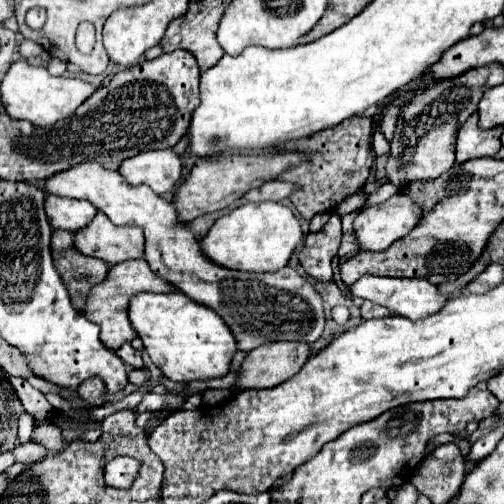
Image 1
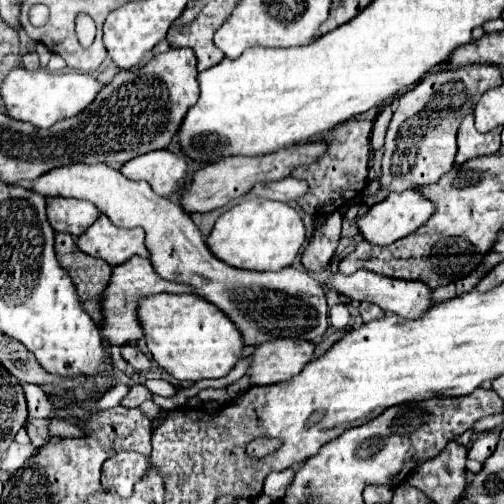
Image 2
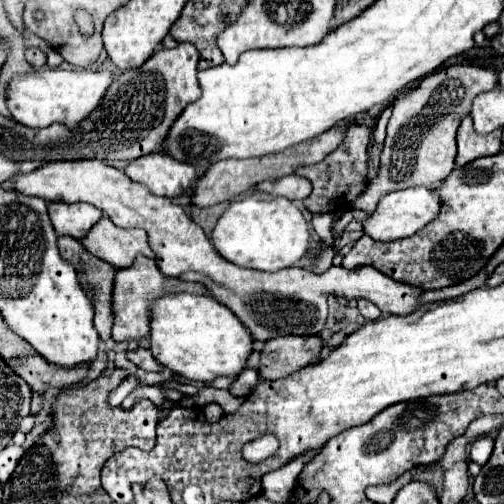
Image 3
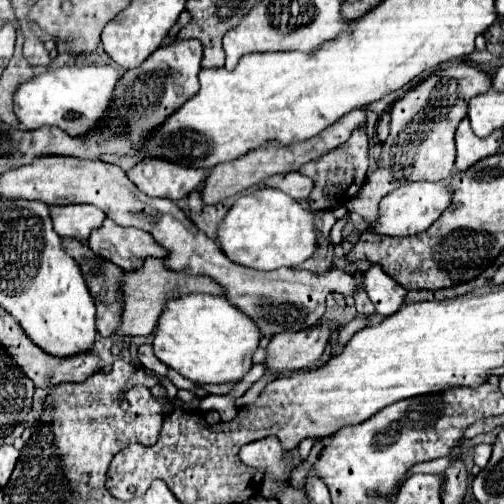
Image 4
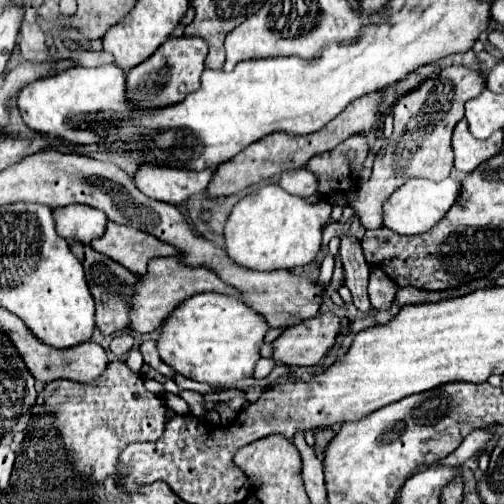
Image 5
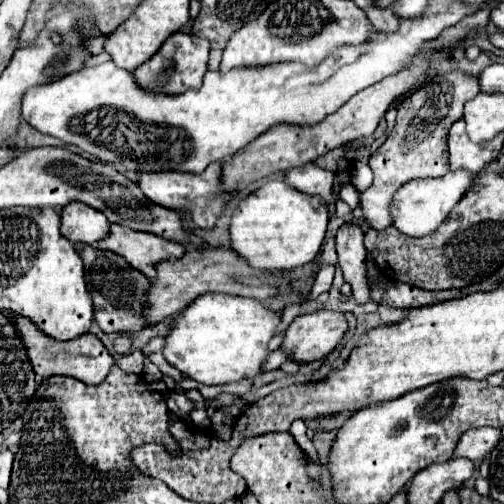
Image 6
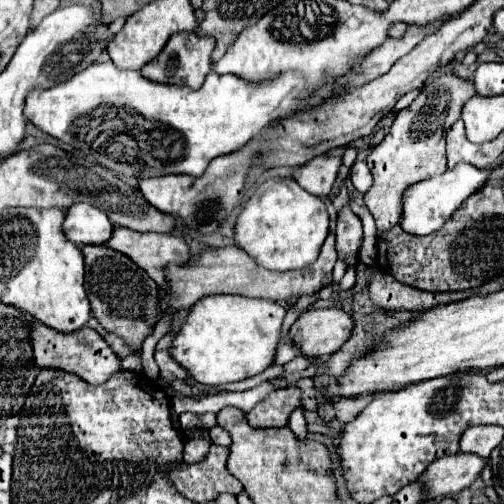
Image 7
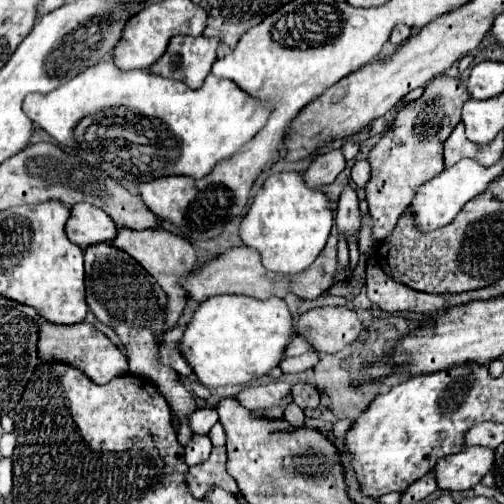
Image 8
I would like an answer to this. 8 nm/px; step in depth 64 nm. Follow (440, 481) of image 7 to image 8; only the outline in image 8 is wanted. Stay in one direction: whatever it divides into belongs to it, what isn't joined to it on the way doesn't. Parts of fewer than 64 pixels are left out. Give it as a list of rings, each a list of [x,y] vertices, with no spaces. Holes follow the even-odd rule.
[[[464,448],[464,452],[444,456],[434,466],[436,484],[444,492],[468,490],[492,468],[494,450],[490,448]]]

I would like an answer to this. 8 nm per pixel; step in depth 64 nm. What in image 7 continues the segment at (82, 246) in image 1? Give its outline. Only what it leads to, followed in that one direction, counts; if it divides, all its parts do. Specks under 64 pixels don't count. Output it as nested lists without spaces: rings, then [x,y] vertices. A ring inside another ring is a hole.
[[[116,226],[112,238],[106,242],[108,248],[114,248],[126,254],[136,266],[140,266],[158,286],[164,286],[164,266],[170,262],[186,264],[190,258],[188,244],[180,236],[172,234],[140,234],[128,228]]]

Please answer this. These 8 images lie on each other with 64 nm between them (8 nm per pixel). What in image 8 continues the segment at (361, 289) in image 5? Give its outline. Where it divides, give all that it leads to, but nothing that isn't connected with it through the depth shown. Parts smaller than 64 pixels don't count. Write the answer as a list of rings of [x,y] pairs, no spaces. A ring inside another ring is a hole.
[[[346,186],[346,190],[342,192],[340,200],[338,200],[338,210],[336,210],[336,228],[338,234],[344,236],[344,240],[348,242],[350,238],[354,238],[360,230],[360,210],[358,210],[358,198],[356,192]]]

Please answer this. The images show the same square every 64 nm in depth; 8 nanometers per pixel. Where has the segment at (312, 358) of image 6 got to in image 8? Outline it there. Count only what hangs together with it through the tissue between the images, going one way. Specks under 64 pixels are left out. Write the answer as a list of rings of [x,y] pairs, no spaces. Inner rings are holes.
[[[326,306],[304,312],[294,328],[294,334],[304,336],[316,352],[334,354],[358,338],[362,322],[346,306]]]

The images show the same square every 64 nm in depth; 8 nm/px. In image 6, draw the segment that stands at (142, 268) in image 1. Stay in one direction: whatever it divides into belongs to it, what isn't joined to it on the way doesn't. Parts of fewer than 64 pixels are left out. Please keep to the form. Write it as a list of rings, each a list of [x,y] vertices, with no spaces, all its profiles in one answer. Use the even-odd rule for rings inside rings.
[[[210,246],[186,248],[182,258],[166,258],[166,260],[158,262],[156,272],[158,272],[158,276],[156,276],[156,280],[150,280],[148,300],[144,304],[144,320],[148,326],[156,326],[164,318],[180,314],[192,300],[196,300],[198,296],[208,294],[208,292],[248,296],[248,298],[256,298],[260,302],[268,302],[276,294],[276,288],[268,288],[268,284],[254,288],[254,286],[244,286],[240,282],[234,282],[232,280],[234,274],[250,276],[250,274],[260,274],[260,272],[250,268],[246,264],[246,260],[236,256],[232,250],[220,250],[220,248],[210,248]]]

